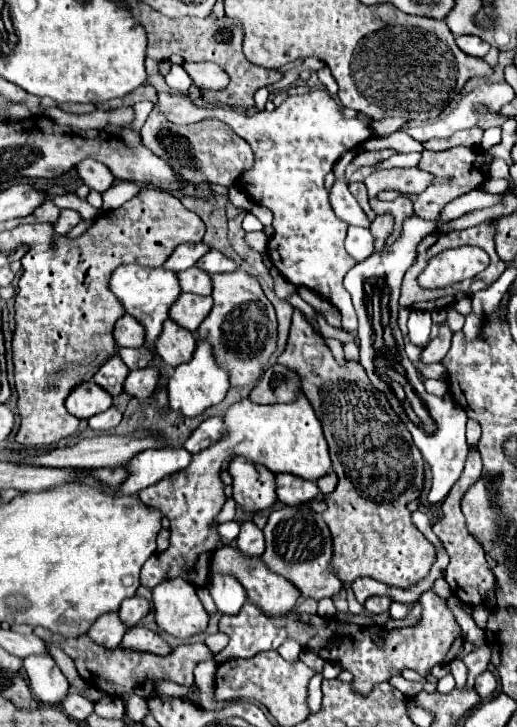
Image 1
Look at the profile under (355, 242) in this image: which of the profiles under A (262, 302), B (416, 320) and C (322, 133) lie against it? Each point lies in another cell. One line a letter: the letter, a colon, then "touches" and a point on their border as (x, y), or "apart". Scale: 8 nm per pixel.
A: apart
B: apart
C: touches (346, 249)

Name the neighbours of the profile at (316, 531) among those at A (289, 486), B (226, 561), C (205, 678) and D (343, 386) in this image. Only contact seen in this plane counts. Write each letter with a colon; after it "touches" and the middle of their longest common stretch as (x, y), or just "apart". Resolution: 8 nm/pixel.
A: touches (299, 504)
B: touches (282, 576)
C: apart
D: touches (332, 549)

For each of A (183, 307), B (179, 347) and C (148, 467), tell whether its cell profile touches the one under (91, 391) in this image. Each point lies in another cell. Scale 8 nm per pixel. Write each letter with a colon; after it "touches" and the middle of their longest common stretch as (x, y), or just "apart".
A: apart
B: apart
C: apart

